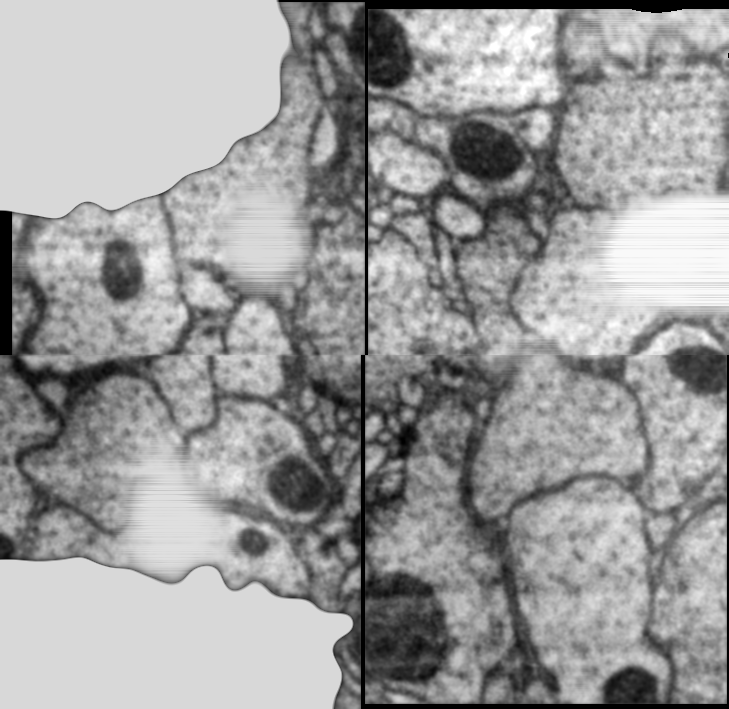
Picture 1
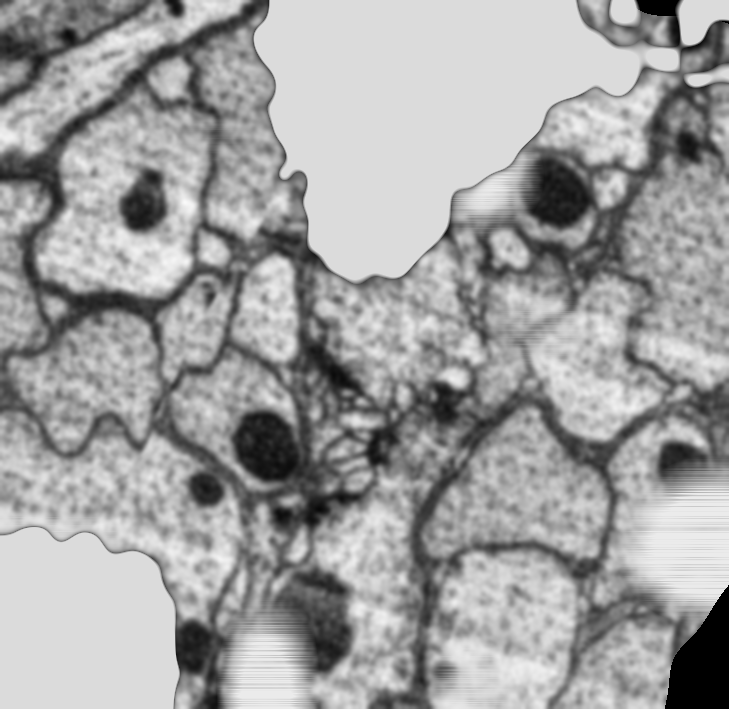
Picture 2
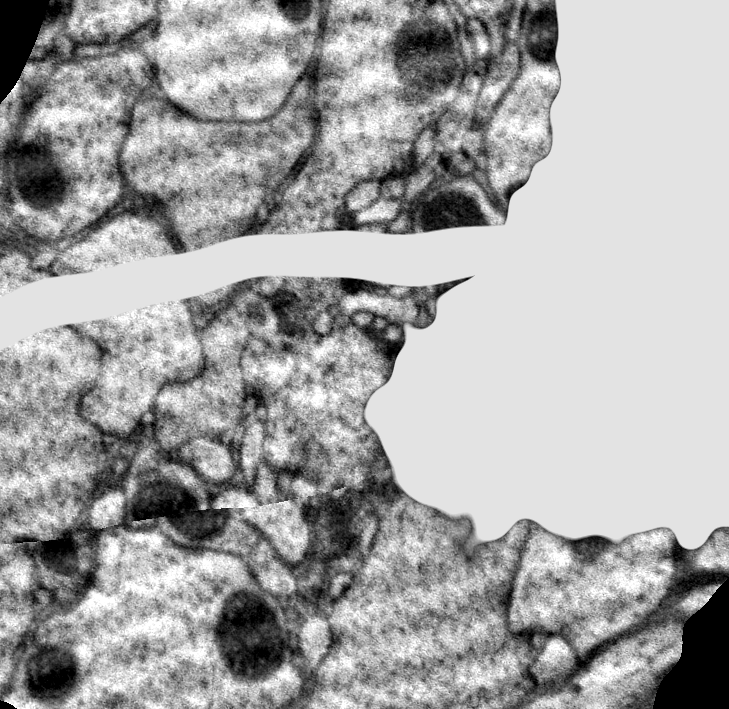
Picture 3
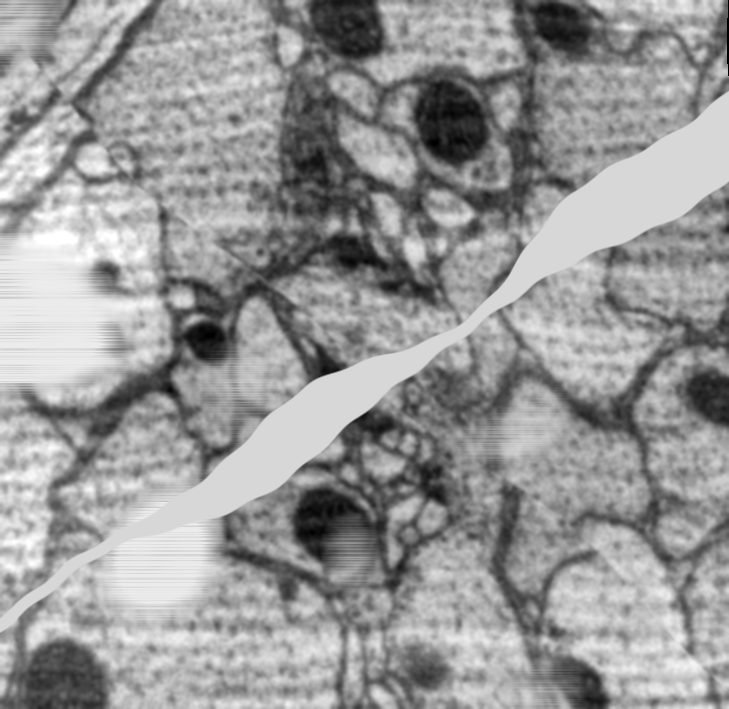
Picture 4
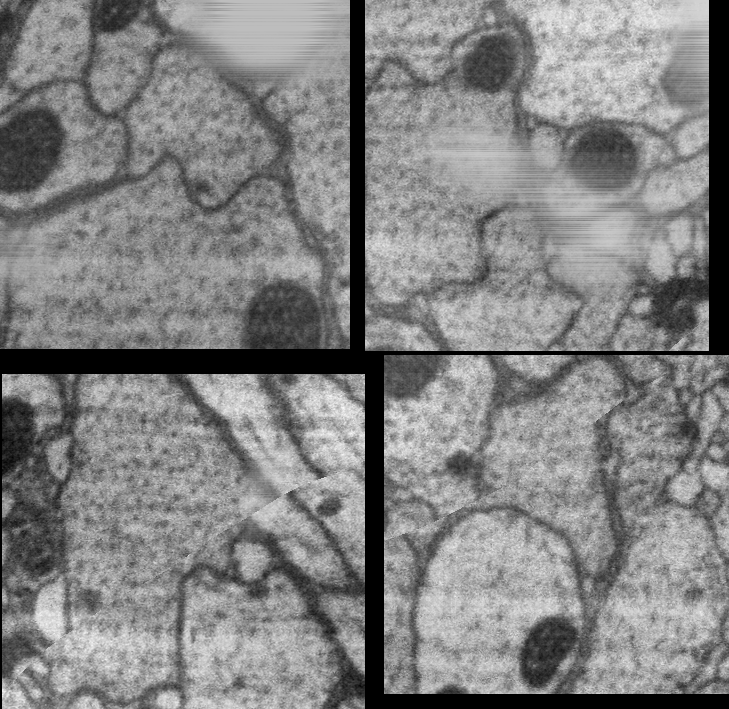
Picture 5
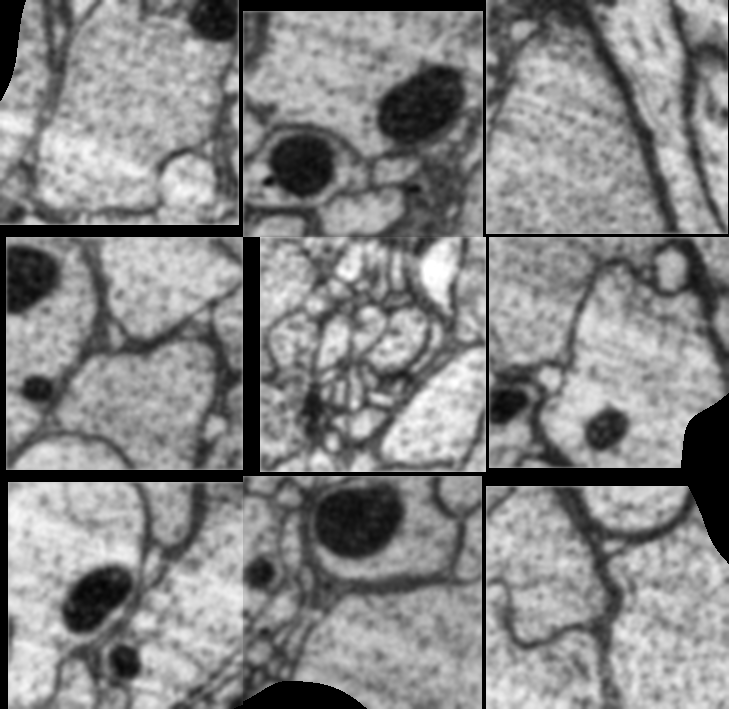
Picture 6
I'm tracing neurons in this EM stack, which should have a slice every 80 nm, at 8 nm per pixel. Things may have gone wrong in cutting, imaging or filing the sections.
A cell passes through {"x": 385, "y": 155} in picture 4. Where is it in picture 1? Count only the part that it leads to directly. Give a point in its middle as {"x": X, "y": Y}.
{"x": 405, "y": 167}

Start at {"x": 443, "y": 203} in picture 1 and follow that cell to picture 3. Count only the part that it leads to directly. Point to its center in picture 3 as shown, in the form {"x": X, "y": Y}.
{"x": 211, "y": 458}

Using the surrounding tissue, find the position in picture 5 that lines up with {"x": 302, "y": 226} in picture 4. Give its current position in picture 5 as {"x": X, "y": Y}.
{"x": 53, "y": 620}

